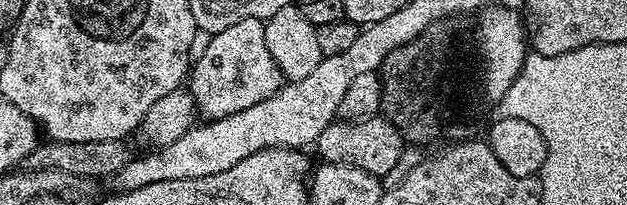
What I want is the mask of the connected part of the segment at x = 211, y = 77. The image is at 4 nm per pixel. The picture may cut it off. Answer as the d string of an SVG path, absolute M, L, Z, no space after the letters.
M261 18L240 20L224 28L224 32L212 34L204 56L193 59L188 89L194 97L197 113L203 119L227 118L229 114L244 112L244 108L268 100L268 96L282 87L282 73L276 60L272 60L272 52L268 52L268 40L264 40L265 27Z

